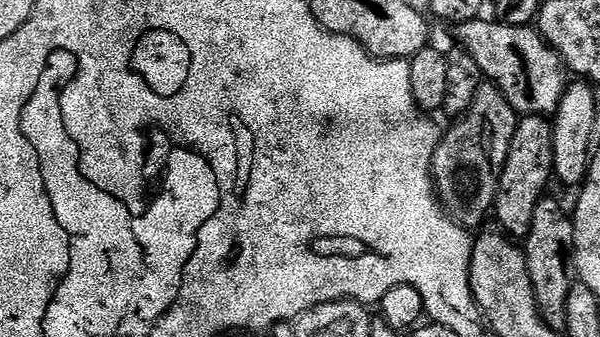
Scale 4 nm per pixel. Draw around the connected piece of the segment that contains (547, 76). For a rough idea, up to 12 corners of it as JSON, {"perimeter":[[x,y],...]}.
{"perimeter":[[478,18],[456,43],[521,116],[552,117],[565,61],[536,27]]}

